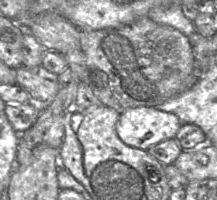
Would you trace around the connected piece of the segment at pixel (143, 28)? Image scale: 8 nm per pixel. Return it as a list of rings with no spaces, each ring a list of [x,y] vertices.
[[[148,16],[142,17],[131,24],[123,25],[117,28],[107,28],[99,30],[80,29],[80,47],[81,51],[85,55],[87,68],[86,80],[81,82],[86,84],[93,91],[94,95],[99,99],[102,105],[113,108],[120,114],[130,108],[135,107],[156,107],[164,103],[165,101],[191,89],[199,79],[197,63],[193,53],[193,47],[190,43],[189,38],[171,26],[158,24],[154,22]]]

